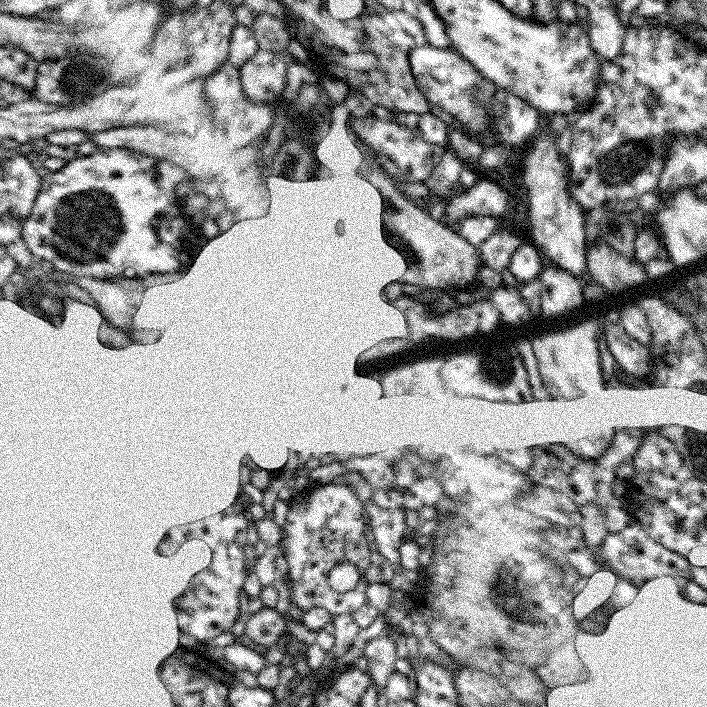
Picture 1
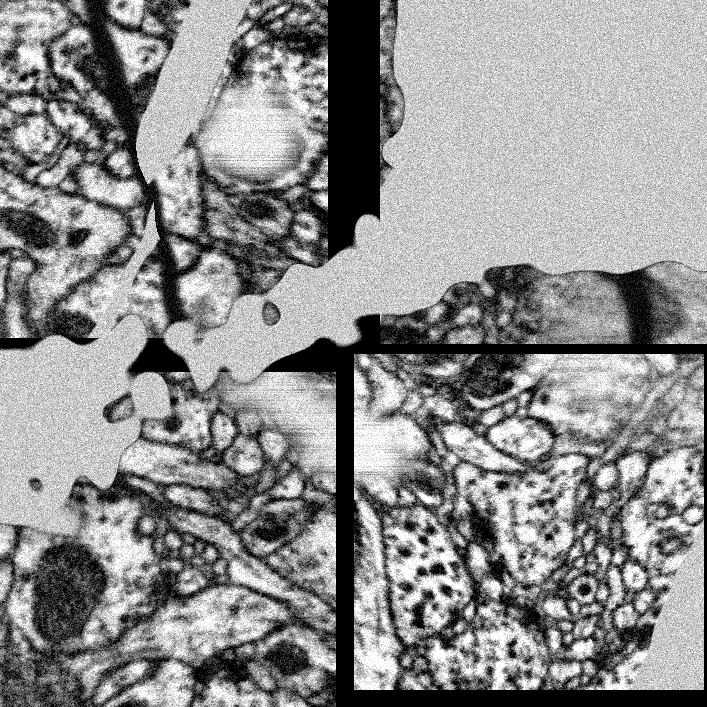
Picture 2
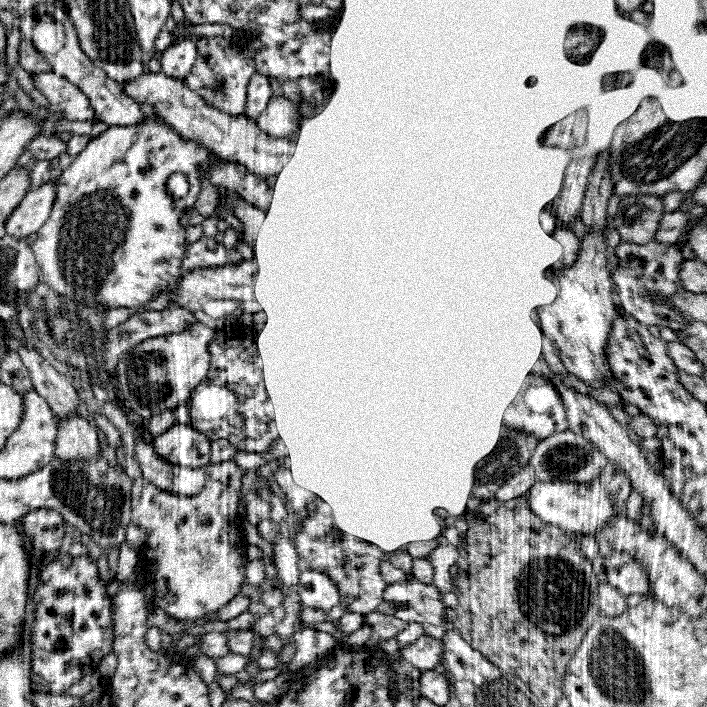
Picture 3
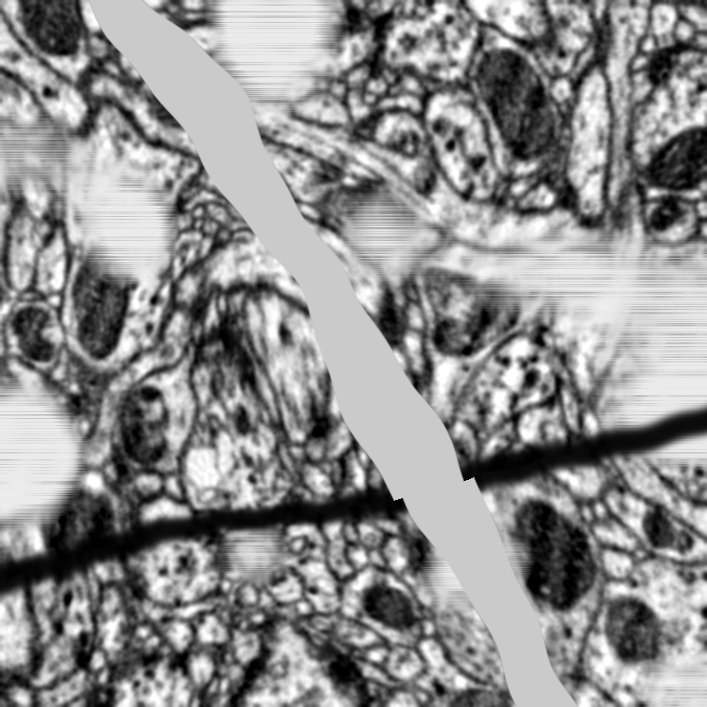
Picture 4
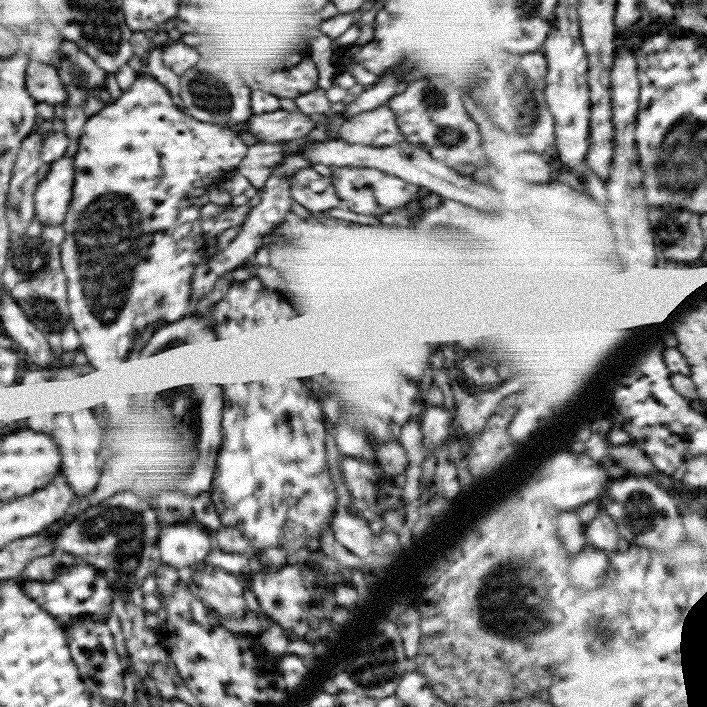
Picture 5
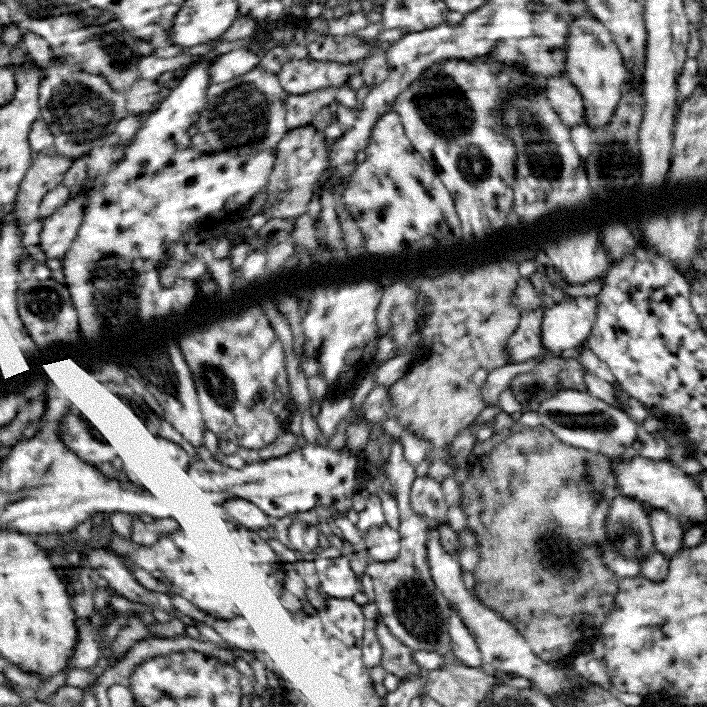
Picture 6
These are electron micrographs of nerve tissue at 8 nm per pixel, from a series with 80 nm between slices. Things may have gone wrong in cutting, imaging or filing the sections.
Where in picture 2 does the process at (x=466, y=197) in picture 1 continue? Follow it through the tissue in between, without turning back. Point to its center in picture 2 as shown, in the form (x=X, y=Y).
(x=121, y=163)

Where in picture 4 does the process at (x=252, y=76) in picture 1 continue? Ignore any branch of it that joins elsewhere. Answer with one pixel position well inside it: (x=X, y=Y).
(x=321, y=107)

